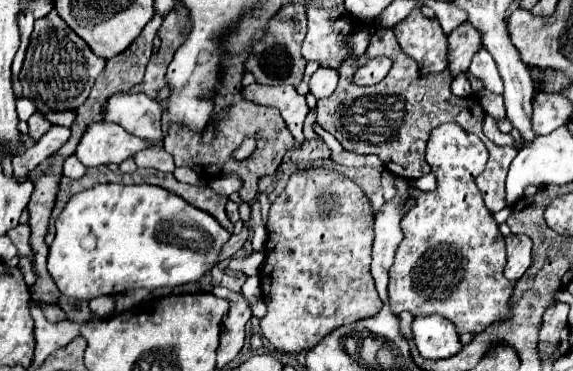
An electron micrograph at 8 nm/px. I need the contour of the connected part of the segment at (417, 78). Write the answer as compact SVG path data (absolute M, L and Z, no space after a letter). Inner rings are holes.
M378 30L366 52L358 58L345 60L339 68L338 88L332 96L318 100L318 124L330 132L346 150L356 154L378 154L386 168L400 178L416 180L430 172L430 166L424 158L426 142L436 124L458 122L464 130L480 136L490 152L490 160L486 170L476 178L476 186L480 188L486 208L490 212L498 212L506 206L504 198L504 178L508 174L510 162L516 158L514 146L496 146L482 134L484 110L478 102L476 94L466 98L458 98L452 94L450 84L454 76L444 70L440 74L422 74L416 62L404 54L394 38L392 30ZM375 55L388 56L392 60L392 68L388 76L374 86L356 86L352 77L358 66L364 64Z

